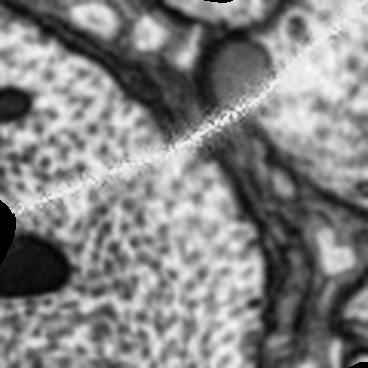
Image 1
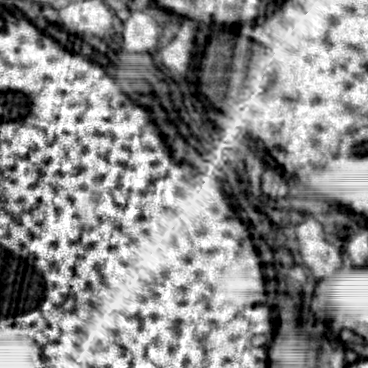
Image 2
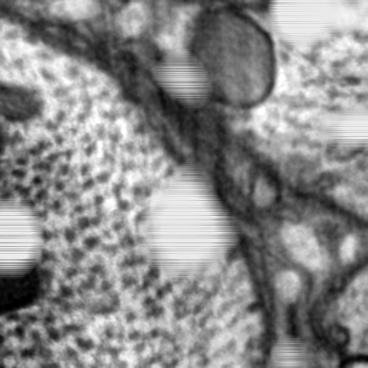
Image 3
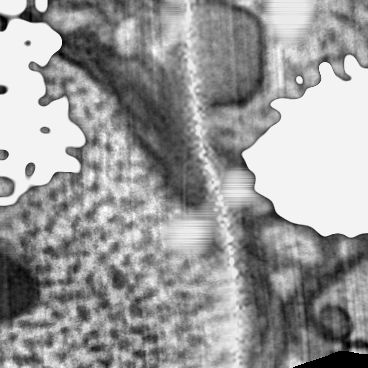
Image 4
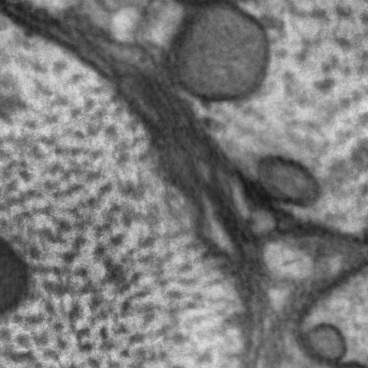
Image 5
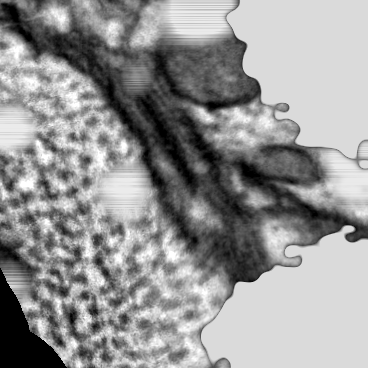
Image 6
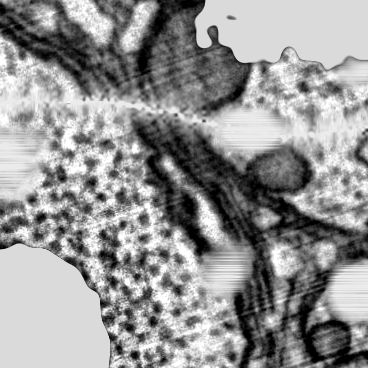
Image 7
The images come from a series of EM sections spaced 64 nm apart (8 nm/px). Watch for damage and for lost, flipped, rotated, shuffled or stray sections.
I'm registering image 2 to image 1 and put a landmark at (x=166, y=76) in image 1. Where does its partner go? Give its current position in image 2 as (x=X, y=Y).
(x=164, y=77)

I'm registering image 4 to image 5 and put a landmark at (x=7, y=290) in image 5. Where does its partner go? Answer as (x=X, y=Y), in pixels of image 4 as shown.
(x=11, y=299)

